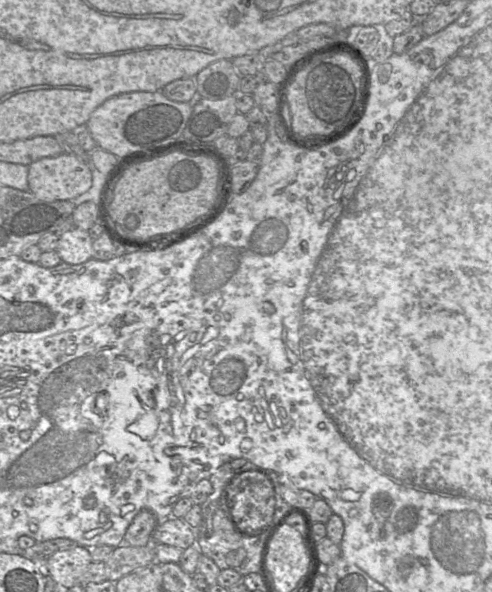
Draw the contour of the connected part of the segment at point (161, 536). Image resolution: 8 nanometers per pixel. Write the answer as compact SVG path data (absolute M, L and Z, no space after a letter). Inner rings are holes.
M170 517L160 522L153 532L153 543L174 546L182 550L196 546L195 529L183 519Z

